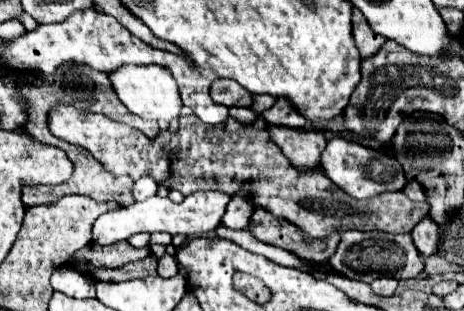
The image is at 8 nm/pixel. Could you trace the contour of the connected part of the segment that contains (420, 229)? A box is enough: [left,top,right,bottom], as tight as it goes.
[413,217,439,257]

